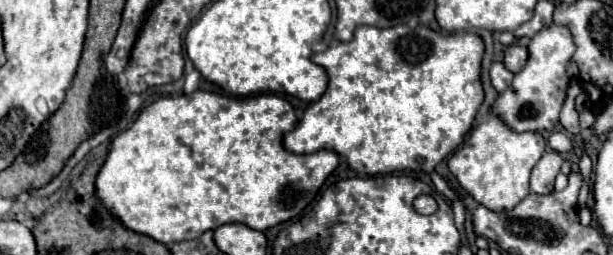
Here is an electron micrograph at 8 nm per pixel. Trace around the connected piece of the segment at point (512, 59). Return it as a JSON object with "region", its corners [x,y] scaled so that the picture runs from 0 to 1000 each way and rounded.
{"region":[[[830,176],[830,184],[824,192],[821,255],[824,255],[830,278],[837,278],[837,286],[850,278],[850,271],[853,271],[853,255],[856,255],[856,239],[860,239],[860,184]]]}

